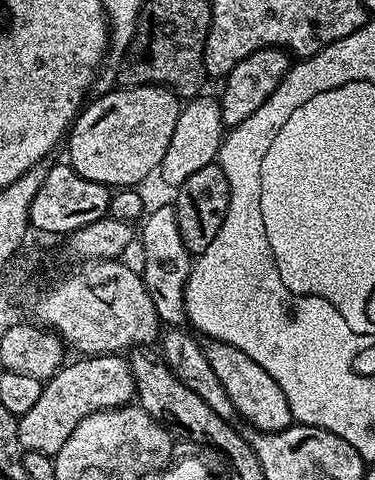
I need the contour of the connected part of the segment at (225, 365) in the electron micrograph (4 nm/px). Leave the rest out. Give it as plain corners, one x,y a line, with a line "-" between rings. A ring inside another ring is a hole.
205,338
200,341
200,346
204,358
210,363
211,370
219,379
220,385
231,399
238,415
243,420
245,418
254,431
278,432
292,424
294,419
287,403
287,396
280,389
275,378
267,373
263,366
259,366
253,358
248,358
247,354
244,354
238,347
231,346
230,343

